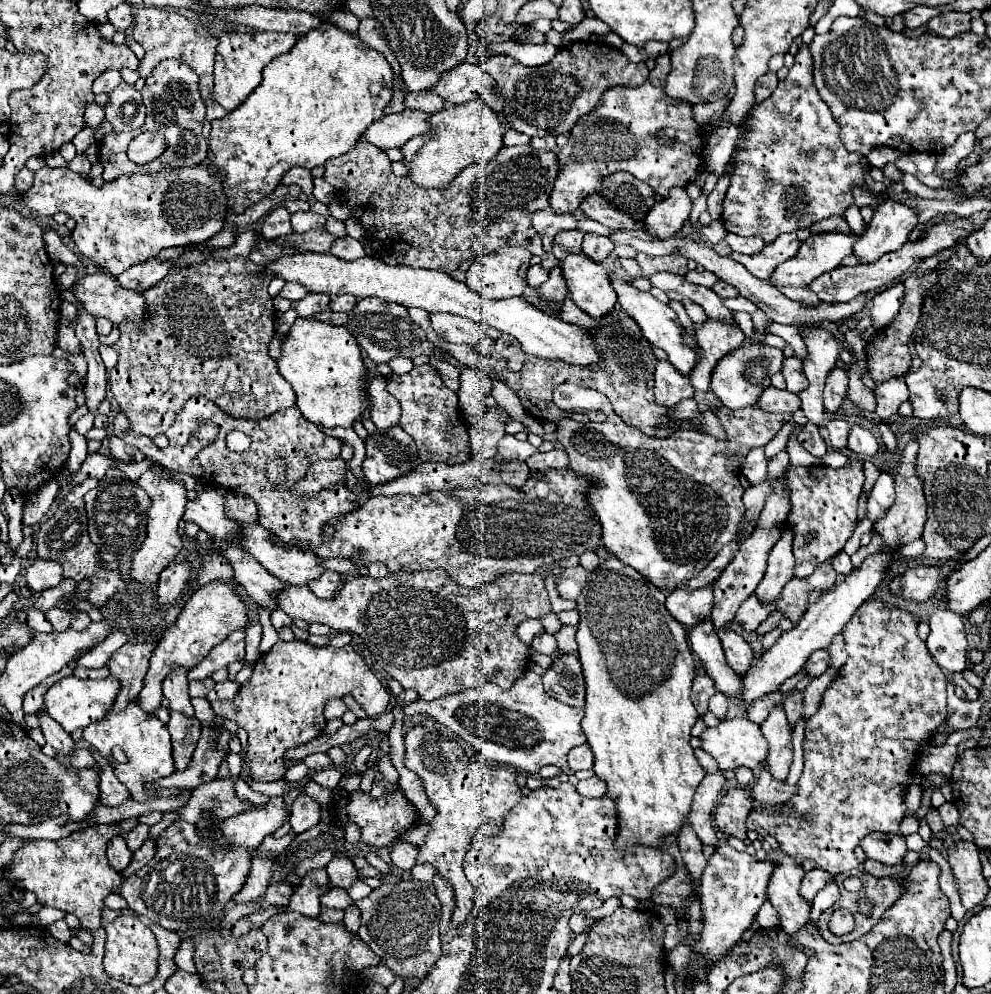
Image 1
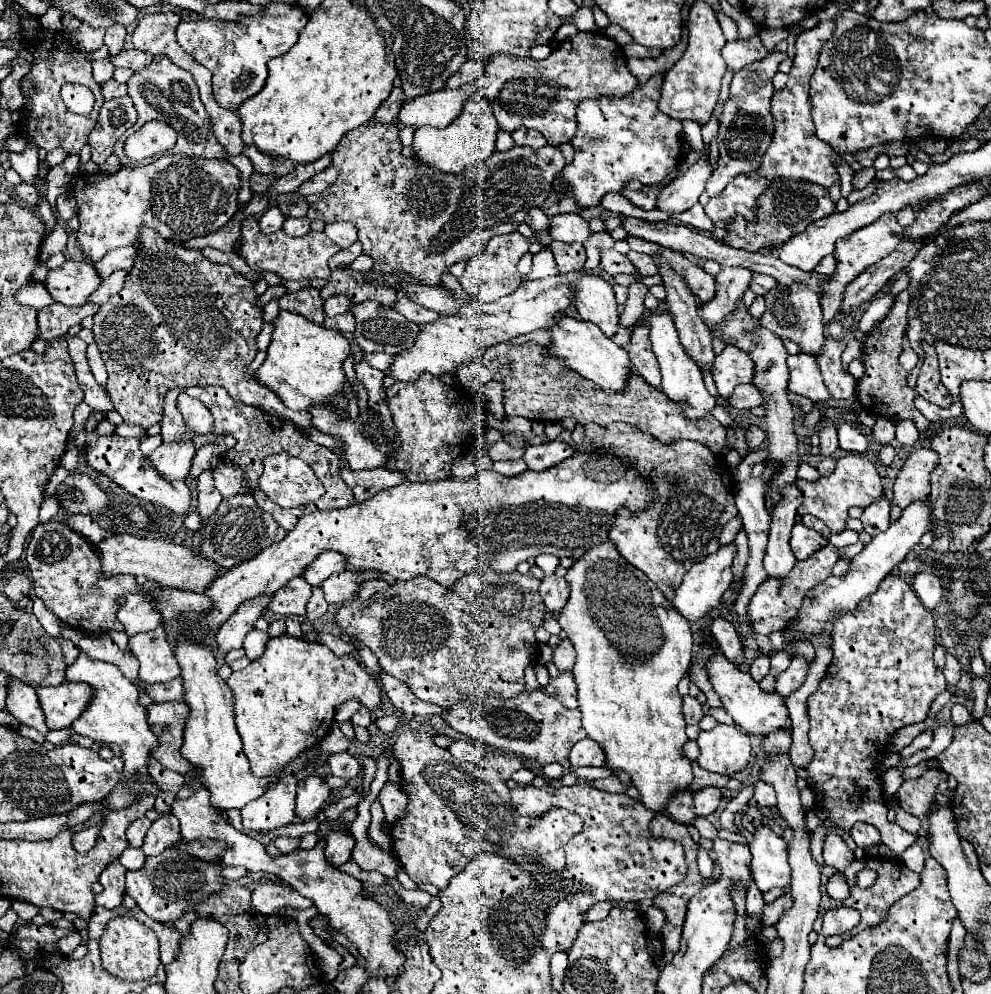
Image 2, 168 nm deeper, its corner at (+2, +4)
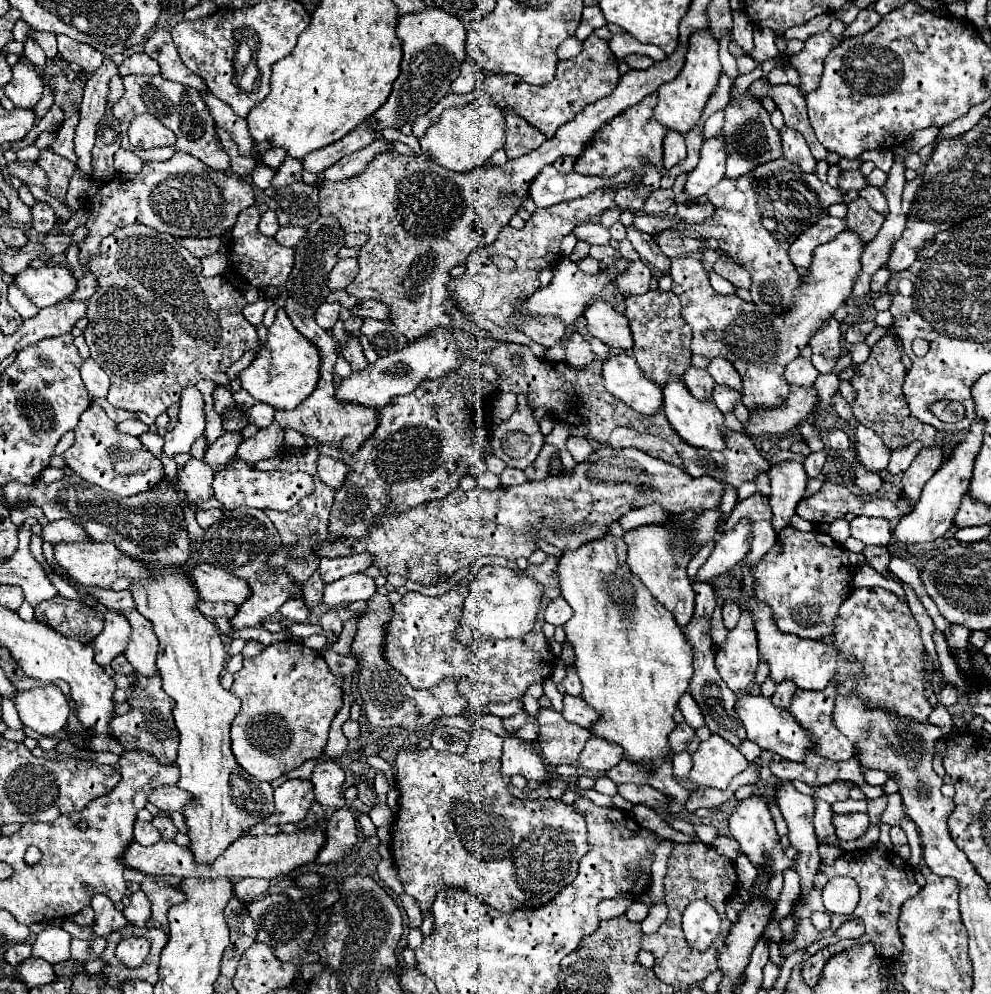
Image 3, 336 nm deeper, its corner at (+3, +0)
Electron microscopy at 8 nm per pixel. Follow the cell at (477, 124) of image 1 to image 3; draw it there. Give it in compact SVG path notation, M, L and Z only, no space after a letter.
M480 94L462 108L448 108L440 120L426 130L420 138L422 152L428 154L436 164L452 172L470 172L488 162L488 158L504 146L504 114L490 100L490 96Z

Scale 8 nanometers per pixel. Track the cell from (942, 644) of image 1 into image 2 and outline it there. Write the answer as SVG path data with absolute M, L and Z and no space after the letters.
M947 654L947 664L945 664L943 674L945 674L945 680L947 680L949 686L955 686L959 682L959 678L961 678L961 666L951 654Z

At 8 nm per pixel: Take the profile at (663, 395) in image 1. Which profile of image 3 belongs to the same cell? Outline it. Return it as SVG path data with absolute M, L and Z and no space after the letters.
M650 290L642 296L628 296L624 316L628 318L628 324L634 336L632 354L642 374L652 382L656 382L658 386L664 386L666 380L672 376L683 378L684 372L691 363L692 330L680 314L678 296L674 292L660 292L660 290Z

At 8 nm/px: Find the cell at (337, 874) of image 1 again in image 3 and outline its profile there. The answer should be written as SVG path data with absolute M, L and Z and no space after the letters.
M340 808L330 816L326 824L326 842L318 852L316 862L330 864L330 862L344 860L356 842L358 838L356 838L354 814L346 808Z

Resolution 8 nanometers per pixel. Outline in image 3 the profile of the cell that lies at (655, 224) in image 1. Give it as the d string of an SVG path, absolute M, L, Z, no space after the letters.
M722 136L704 140L700 150L700 162L692 172L688 172L688 182L684 190L688 200L696 200L698 196L706 194L712 186L716 186L724 178L724 166L726 150Z

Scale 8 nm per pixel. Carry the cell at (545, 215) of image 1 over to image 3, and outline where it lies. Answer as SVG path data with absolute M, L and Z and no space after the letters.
M592 222L578 224L574 228L574 234L580 242L588 242L588 244L608 244L610 240L610 232L600 224L592 224Z

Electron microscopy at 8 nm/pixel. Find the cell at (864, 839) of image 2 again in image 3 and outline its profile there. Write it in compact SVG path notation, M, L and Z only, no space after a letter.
M852 812L852 814L834 814L834 828L840 840L850 842L856 840L860 836L866 834L868 826L870 826L870 818L868 814L862 812Z

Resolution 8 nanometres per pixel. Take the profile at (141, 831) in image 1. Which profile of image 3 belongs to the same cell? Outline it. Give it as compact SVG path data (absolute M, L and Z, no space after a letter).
M138 820L134 824L134 840L138 844L142 844L142 846L150 846L150 844L154 844L154 842L160 840L160 832L150 822Z

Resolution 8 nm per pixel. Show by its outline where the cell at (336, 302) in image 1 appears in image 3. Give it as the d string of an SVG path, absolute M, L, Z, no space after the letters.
M326 302L326 304L320 304L318 310L316 310L316 322L318 322L318 326L322 326L324 330L330 330L330 328L338 322L340 308L342 308L340 302Z

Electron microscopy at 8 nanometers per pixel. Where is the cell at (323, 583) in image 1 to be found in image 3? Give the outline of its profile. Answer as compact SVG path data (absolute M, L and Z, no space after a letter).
M352 574L348 578L324 586L324 604L328 604L330 608L338 608L356 600L370 600L374 594L374 578L366 574Z

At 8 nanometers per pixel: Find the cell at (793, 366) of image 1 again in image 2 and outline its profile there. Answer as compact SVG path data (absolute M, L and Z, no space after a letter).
M801 352L801 354L789 356L787 364L791 372L791 378L789 378L791 392L807 396L813 402L829 400L832 397L823 384L821 370L817 366L815 356Z

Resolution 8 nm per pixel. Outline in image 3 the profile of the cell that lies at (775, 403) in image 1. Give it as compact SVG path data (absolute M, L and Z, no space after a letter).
M714 386L714 392L712 392L712 402L726 414L726 412L732 412L736 402L742 400L742 394L736 392L736 390L730 390L726 386Z

